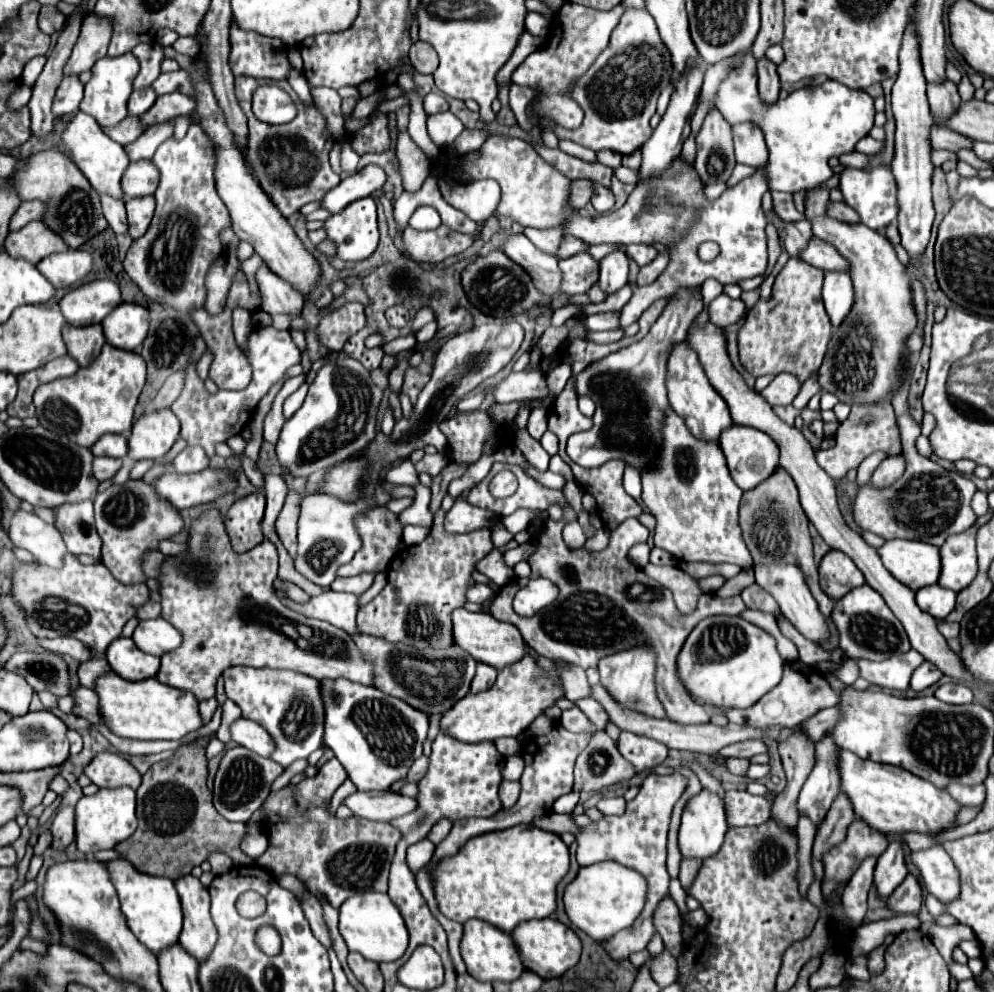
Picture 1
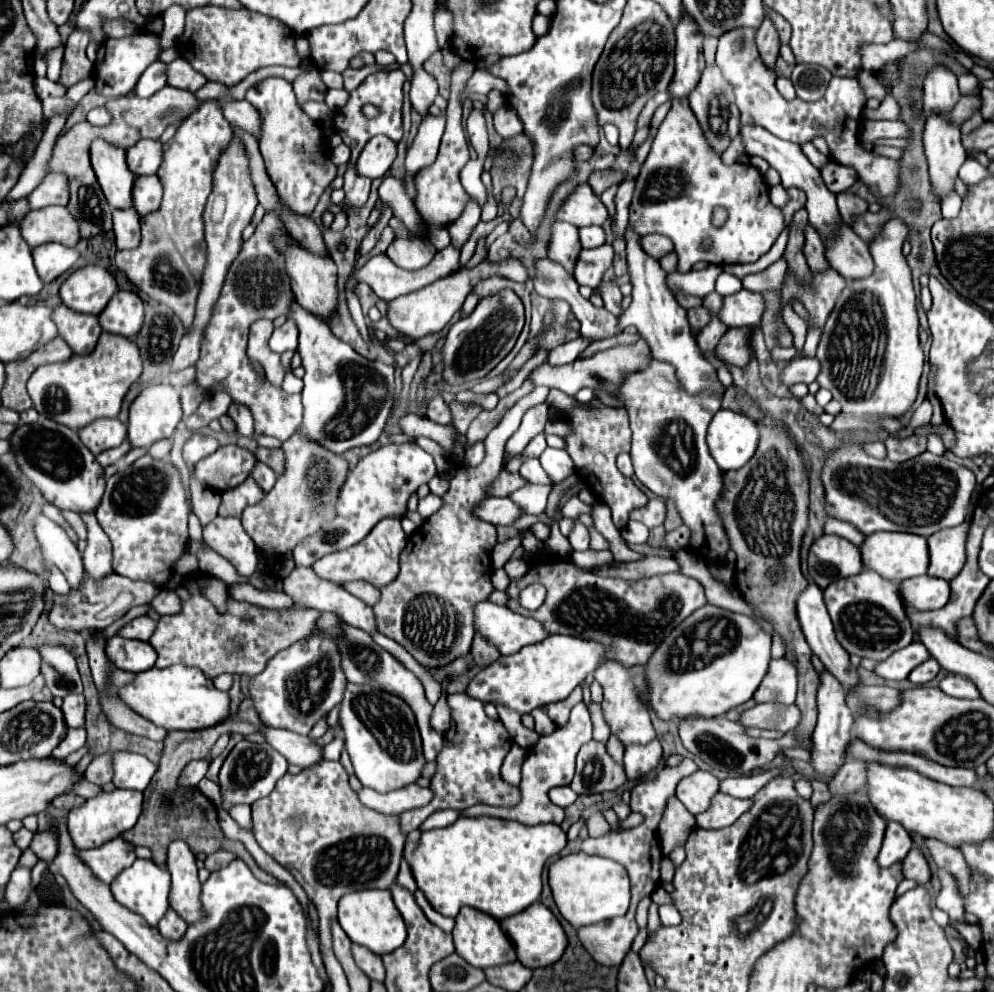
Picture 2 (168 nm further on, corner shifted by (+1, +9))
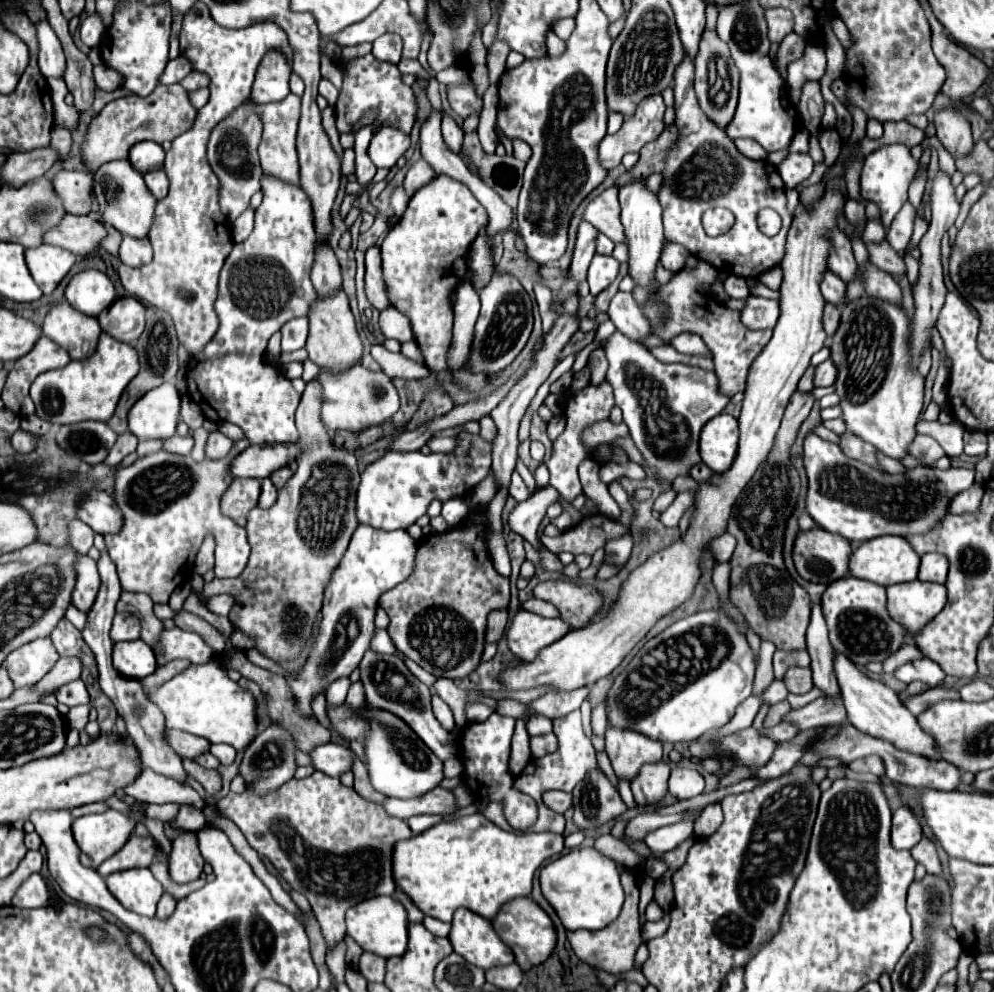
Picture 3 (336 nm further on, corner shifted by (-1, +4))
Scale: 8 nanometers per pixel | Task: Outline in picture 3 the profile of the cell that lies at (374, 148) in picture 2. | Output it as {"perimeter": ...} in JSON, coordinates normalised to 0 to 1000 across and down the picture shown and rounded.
{"perimeter":[[[385,128],[373,140],[371,158],[379,170],[393,170],[411,150],[411,136],[405,132],[397,132],[393,128]]]}

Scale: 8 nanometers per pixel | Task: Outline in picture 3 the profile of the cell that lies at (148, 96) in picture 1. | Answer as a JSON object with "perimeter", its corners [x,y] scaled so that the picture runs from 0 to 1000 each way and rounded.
{"perimeter":[[[178,57],[178,59],[174,59],[174,61],[168,64],[166,72],[162,74],[160,84],[162,84],[162,86],[174,86],[174,84],[180,84],[190,72],[192,72],[192,66],[190,66],[184,57]]]}

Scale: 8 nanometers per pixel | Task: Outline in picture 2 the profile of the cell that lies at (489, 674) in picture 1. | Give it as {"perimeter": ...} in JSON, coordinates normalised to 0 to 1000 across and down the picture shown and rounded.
{"perimeter":[[[482,639],[476,643],[476,651],[474,651],[474,661],[476,661],[476,667],[478,671],[482,673],[488,673],[492,671],[494,667],[498,667],[504,659],[502,655],[498,655],[498,651],[486,647],[486,643],[482,643]]]}

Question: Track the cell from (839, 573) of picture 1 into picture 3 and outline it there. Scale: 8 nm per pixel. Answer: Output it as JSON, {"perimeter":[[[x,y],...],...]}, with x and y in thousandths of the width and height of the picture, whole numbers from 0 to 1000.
{"perimeter":[[[826,531],[806,535],[798,553],[804,580],[818,588],[836,588],[854,580],[854,561],[856,547]]]}

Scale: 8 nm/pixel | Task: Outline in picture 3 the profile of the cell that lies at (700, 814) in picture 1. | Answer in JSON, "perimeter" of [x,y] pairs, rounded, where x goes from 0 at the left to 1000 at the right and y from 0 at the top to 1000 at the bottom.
{"perimeter":[[[679,773],[673,783],[673,799],[681,805],[695,805],[705,801],[709,795],[709,785],[701,775]]]}

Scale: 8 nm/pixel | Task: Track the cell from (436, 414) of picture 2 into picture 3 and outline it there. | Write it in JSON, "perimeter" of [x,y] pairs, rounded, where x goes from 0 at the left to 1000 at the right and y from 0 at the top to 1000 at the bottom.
{"perimeter":[[[411,344],[411,346],[403,348],[403,356],[405,356],[409,362],[413,362],[413,364],[418,364],[418,366],[422,366],[422,368],[428,368],[426,356],[424,356],[424,352],[420,350],[418,344]]]}

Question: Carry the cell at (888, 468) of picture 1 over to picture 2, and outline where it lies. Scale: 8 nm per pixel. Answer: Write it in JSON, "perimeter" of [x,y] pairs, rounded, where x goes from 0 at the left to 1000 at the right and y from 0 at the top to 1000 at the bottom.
{"perimeter":[[[894,440],[890,444],[890,450],[892,450],[894,464],[910,466],[910,464],[916,464],[933,454],[933,442],[929,442],[929,440],[912,440],[912,442]]]}

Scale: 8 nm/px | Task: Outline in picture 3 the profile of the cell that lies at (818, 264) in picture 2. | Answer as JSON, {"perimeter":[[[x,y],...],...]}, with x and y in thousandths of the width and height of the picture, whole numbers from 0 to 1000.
{"perimeter":[[[836,271],[828,273],[826,295],[828,295],[830,303],[836,303],[836,305],[844,307],[846,301],[850,299],[850,285],[848,285],[848,281],[844,277],[840,277]]]}

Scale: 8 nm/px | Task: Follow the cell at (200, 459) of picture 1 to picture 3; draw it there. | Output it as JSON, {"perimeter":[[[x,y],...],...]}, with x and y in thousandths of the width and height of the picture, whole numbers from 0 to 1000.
{"perimeter":[[[220,434],[210,436],[208,449],[206,449],[206,459],[210,463],[224,463],[230,457],[232,449],[234,449],[234,445],[230,441],[226,441],[224,436],[220,436]]]}

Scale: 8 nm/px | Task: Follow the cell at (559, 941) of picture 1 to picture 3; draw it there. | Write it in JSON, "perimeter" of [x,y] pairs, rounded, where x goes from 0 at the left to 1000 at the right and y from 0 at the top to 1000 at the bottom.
{"perimeter":[[[518,906],[516,910],[512,910],[512,914],[508,914],[508,918],[502,918],[500,926],[496,926],[494,930],[496,930],[500,943],[518,961],[518,969],[524,975],[524,979],[532,979],[540,971],[546,971],[558,959],[558,953],[560,953],[558,934],[552,926],[552,922],[534,906]]]}

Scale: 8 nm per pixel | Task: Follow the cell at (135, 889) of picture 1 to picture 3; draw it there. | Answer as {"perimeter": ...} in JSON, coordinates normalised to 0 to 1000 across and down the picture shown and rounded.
{"perimeter":[[[128,876],[106,886],[110,898],[130,918],[156,924],[156,914],[164,902],[164,892],[154,884],[150,876]]]}

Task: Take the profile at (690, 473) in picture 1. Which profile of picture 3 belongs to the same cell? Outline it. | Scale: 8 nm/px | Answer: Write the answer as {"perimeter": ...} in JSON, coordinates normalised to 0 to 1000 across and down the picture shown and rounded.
{"perimeter":[[[619,334],[609,346],[609,358],[613,364],[611,384],[619,396],[619,408],[627,414],[627,424],[633,430],[633,436],[645,455],[649,467],[659,473],[661,487],[677,487],[681,481],[693,479],[695,471],[705,467],[703,459],[703,439],[711,424],[727,416],[729,408],[735,400],[727,398],[723,392],[723,382],[717,374],[709,374],[705,370],[695,370],[687,366],[665,366],[659,362],[645,346],[635,344],[625,334]]]}

